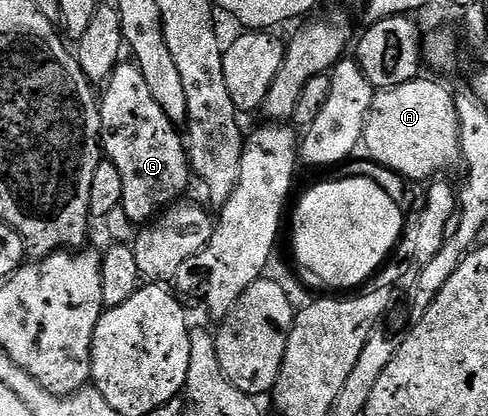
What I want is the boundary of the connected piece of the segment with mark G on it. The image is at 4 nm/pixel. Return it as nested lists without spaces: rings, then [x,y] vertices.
[[[122,62],[115,68],[110,79],[101,89],[100,107],[102,110],[102,151],[105,159],[112,161],[120,170],[121,206],[134,226],[146,226],[172,204],[181,201],[187,195],[185,192],[190,180],[192,184],[190,160],[186,157],[186,141],[183,133],[179,125],[173,124],[168,114],[160,110],[160,102],[152,98],[148,82],[144,82],[144,74],[133,62]]]

